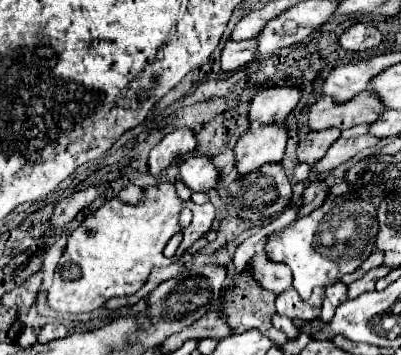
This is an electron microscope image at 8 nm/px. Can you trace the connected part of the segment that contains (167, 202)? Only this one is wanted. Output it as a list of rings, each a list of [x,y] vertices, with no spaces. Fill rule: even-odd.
[[[157,182],[153,186],[147,186],[143,188],[143,198],[137,202],[137,204],[125,204],[117,198],[105,202],[99,210],[95,210],[91,216],[85,218],[85,228],[77,228],[73,234],[71,234],[71,242],[67,244],[59,264],[57,264],[57,270],[55,270],[55,278],[53,278],[53,284],[49,288],[49,306],[57,312],[73,312],[73,314],[83,314],[83,312],[93,312],[97,308],[101,308],[109,298],[115,298],[115,296],[131,296],[135,294],[145,282],[147,282],[147,276],[151,274],[151,268],[153,266],[169,266],[173,262],[179,260],[179,256],[195,242],[199,240],[203,234],[209,232],[211,224],[213,224],[213,218],[215,218],[215,208],[211,202],[207,204],[189,204],[189,202],[183,202],[177,192],[175,192],[175,186],[171,182]],[[183,208],[191,208],[193,212],[193,220],[187,228],[183,228],[179,224],[179,212]],[[87,230],[93,230],[93,236],[87,236]],[[181,232],[183,234],[183,242],[181,242],[181,248],[177,250],[177,254],[173,258],[165,258],[163,256],[163,248],[165,244],[169,242],[169,238],[173,234]]]

